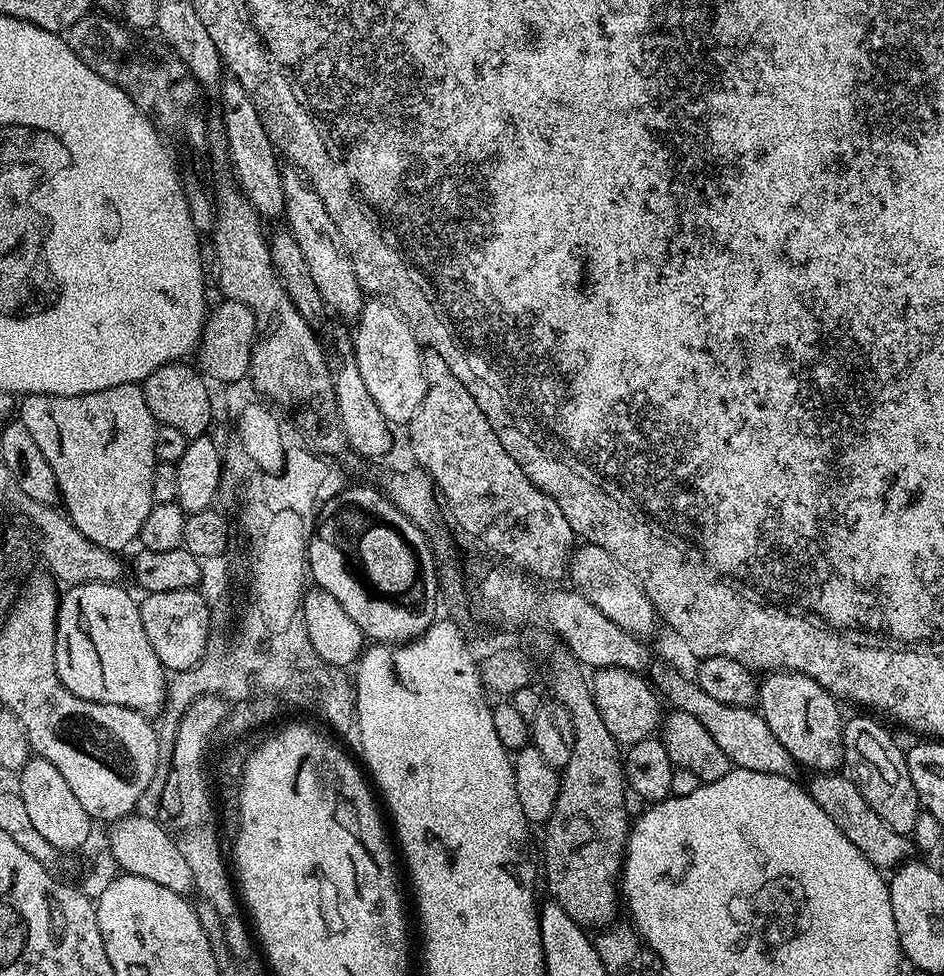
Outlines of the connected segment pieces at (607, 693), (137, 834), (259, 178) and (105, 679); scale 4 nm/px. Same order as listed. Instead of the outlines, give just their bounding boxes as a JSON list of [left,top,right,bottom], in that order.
[[590,668,662,744],[107,816,193,894],[219,78,284,218],[54,583,166,714]]

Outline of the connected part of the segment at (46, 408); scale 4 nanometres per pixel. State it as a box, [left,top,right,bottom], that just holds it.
[18,384,158,554]

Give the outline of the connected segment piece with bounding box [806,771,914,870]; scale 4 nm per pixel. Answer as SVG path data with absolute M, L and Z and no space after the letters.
M835 771L822 772L813 777L813 780L806 784L806 791L812 795L814 802L818 802L818 806L822 806L822 810L826 810L826 814L830 814L834 826L838 826L838 830L842 830L842 834L846 834L846 838L850 838L854 846L858 846L861 854L875 868L895 870L905 858L913 855L914 845L911 839L905 833L890 830L890 826L886 826L886 822L882 822L882 818L874 814L870 802L862 798L862 790L858 790L851 776Z

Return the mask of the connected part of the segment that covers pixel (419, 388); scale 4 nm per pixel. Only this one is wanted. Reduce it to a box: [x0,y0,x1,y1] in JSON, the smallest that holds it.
[354,298,426,425]

